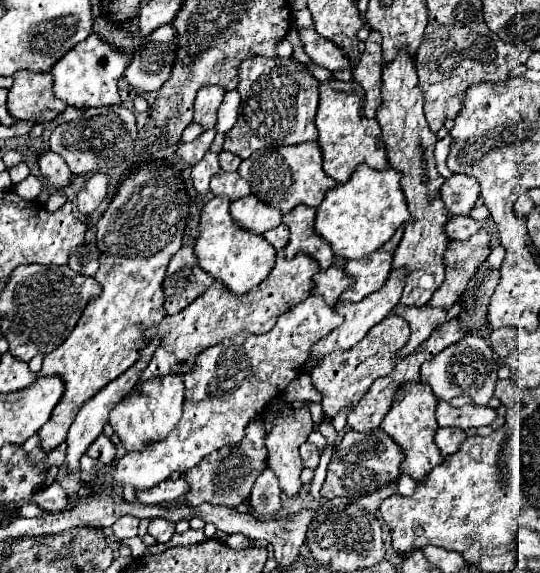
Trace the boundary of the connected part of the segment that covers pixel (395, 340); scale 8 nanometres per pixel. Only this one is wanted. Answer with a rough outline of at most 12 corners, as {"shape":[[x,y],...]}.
{"shape":[[384,317],[312,371],[326,419],[396,367],[408,323]]}

